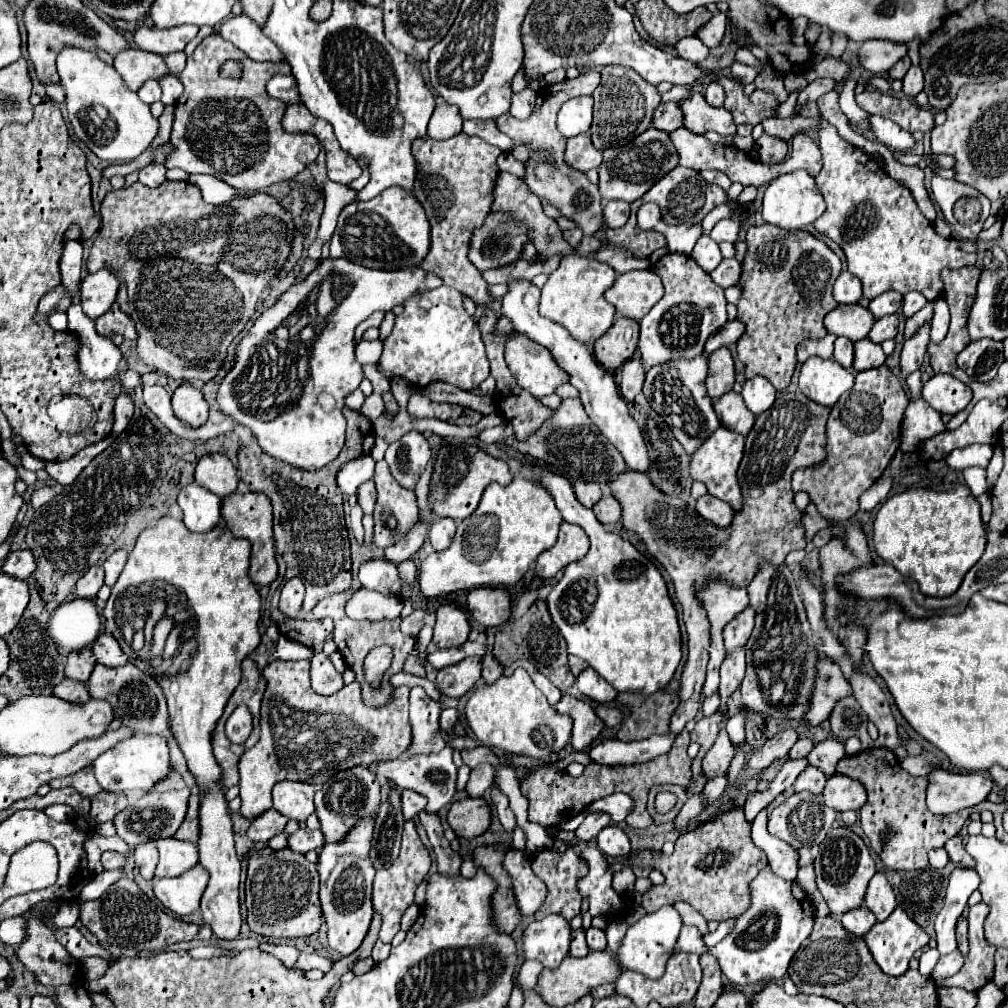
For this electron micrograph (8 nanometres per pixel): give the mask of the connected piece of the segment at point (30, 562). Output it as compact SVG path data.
M15 550L7 556L7 560L3 564L3 572L9 576L15 576L19 580L27 580L35 572L35 568L37 568L37 564L35 564L31 550Z

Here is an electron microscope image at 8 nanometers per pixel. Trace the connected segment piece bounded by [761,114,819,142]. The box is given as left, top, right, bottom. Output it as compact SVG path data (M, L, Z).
M799 114L799 116L788 117L788 118L767 118L761 122L763 130L771 136L777 136L781 140L791 140L795 134L799 132L809 132L809 130L819 130L817 118L805 118Z

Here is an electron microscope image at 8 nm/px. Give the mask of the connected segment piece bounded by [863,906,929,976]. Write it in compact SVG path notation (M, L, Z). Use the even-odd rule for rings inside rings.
M895 908L895 912L885 920L885 922L877 922L869 932L867 936L863 938L873 954L873 960L877 962L877 966L889 974L889 976L901 976L903 972L907 972L909 968L909 960L913 958L913 954L921 948L927 946L929 942L929 936L923 932L923 928L919 924L915 924L903 908Z

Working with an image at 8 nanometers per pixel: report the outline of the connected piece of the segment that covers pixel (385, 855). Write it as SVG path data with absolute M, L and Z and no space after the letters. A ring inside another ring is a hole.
M391 786L379 808L371 840L371 860L375 870L389 868L391 862L385 860L395 860L399 856L403 824L405 820L401 814L401 790L397 786Z

